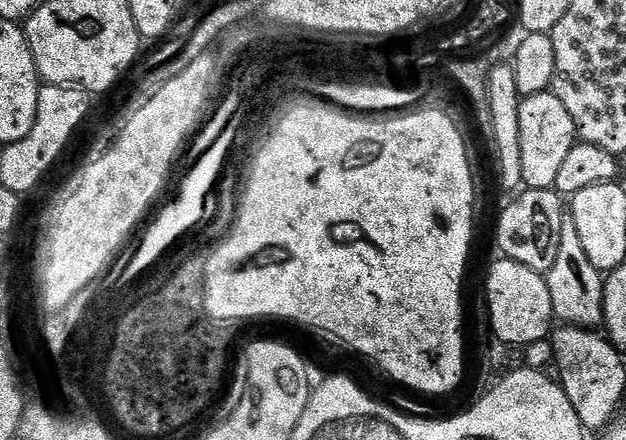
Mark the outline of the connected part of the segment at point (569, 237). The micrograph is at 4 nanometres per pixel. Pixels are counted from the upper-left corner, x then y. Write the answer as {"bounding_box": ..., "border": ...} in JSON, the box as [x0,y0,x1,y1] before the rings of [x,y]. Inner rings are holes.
{"bounding_box":[546,215,603,329],"border":[[[569,215],[561,222],[560,250],[556,262],[546,273],[555,318],[563,324],[596,329],[603,324],[603,274],[592,265],[580,242],[575,219]]]}

